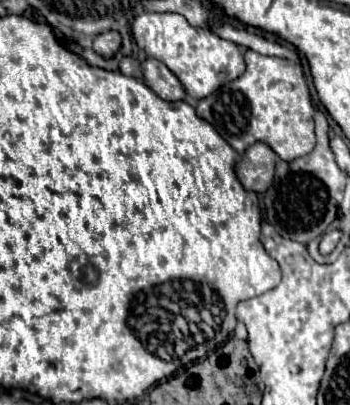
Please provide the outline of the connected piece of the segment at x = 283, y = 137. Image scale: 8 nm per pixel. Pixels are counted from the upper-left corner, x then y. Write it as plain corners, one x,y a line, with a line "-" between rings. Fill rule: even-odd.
253,50
245,52
245,64
247,70
237,80
199,100
197,116
207,120
239,154
255,142
269,144
287,162
309,154
315,146
313,106
301,68
291,60
263,56

